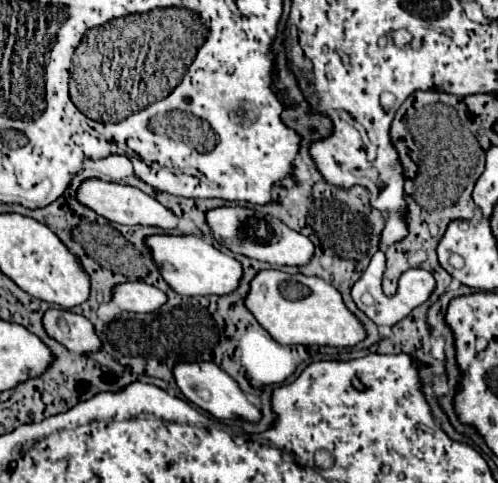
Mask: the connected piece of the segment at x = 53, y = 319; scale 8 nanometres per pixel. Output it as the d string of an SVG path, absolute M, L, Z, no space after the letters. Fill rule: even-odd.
M53 308L45 312L43 326L51 338L59 340L71 352L89 356L103 348L103 342L97 336L95 326L87 318L69 310Z

